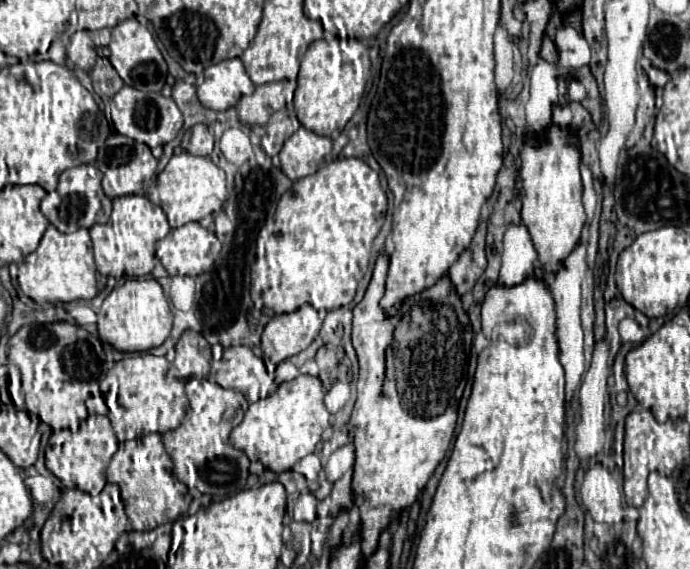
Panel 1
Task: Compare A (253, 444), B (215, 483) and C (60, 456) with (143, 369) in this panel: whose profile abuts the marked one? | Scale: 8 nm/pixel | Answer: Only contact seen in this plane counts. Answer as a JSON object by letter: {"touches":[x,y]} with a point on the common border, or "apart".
{"A":"apart","B":{"touches":[185,408]},"C":{"touches":[108,424]}}

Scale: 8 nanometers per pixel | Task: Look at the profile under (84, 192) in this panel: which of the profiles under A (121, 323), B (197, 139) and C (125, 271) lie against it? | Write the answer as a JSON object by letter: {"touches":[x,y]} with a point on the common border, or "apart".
{"A":"apart","B":"apart","C":{"touches":[109,216]}}

